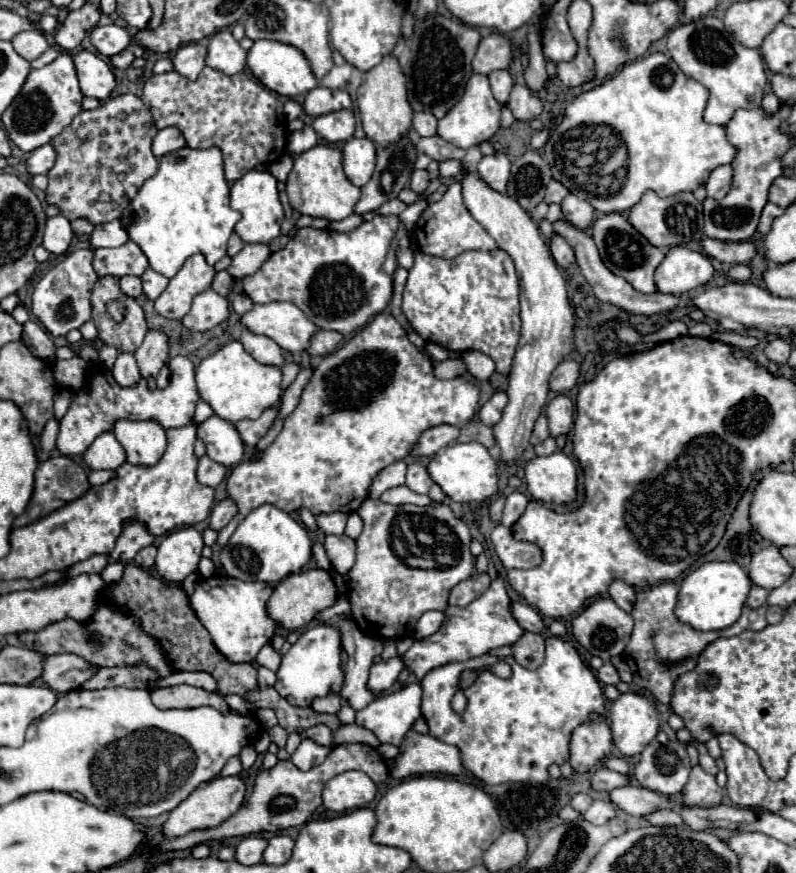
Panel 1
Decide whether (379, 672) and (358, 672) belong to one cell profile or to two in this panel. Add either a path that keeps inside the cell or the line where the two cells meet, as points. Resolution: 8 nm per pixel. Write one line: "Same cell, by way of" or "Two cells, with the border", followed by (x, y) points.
Two cells, with the border (375, 663), (372, 663), (372, 666), (370, 667), (367, 682), (368, 689), (372, 691), (372, 693), (375, 696)

